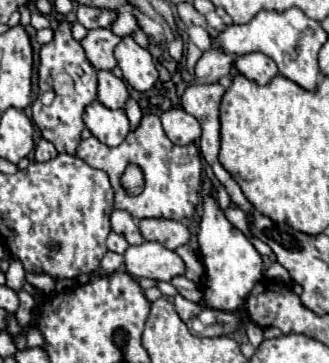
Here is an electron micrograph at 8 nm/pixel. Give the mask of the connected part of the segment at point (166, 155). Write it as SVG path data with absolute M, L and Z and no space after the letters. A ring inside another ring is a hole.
M145 113L139 127L129 131L125 141L117 147L107 147L97 137L83 139L77 147L77 157L83 159L89 167L101 169L109 175L113 193L115 193L115 209L123 209L135 219L145 217L165 217L165 219L187 219L193 217L195 207L199 203L199 189L201 189L201 155L195 143L189 145L175 145L167 139L161 127L161 119L155 113ZM129 163L135 163L143 169L145 187L143 193L137 197L129 197L121 187L121 173Z

